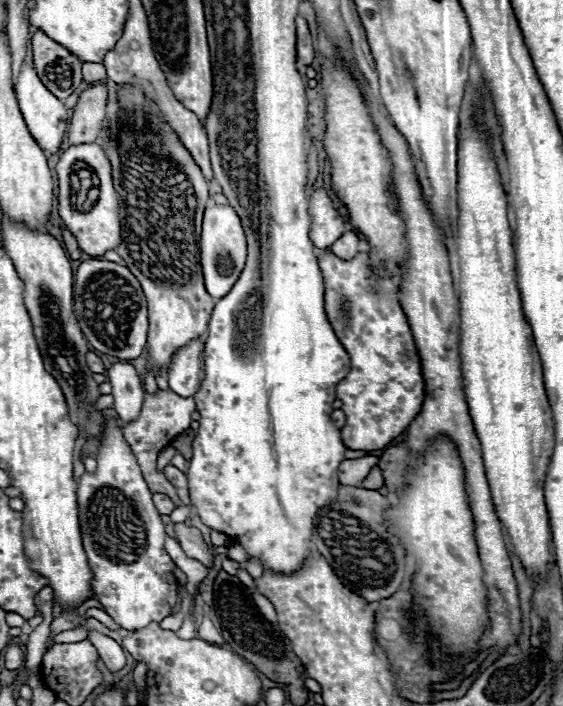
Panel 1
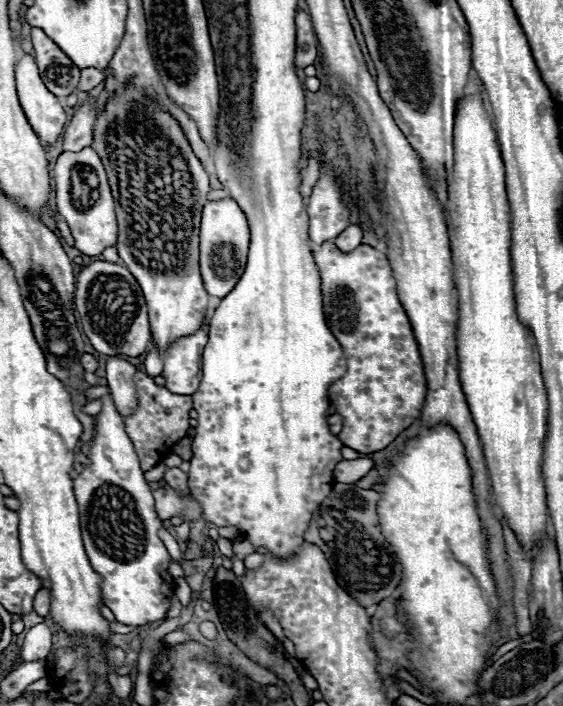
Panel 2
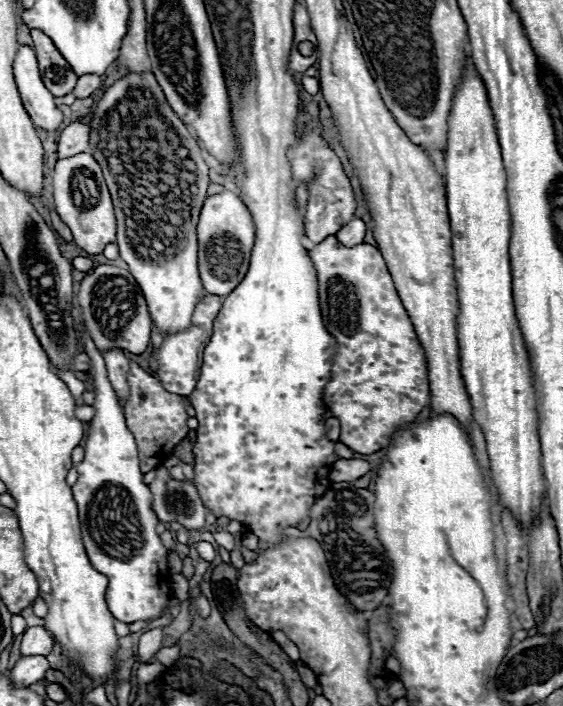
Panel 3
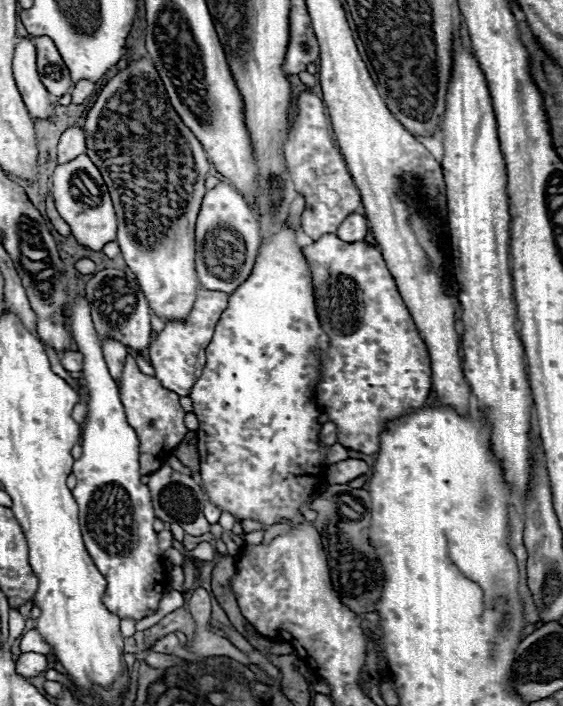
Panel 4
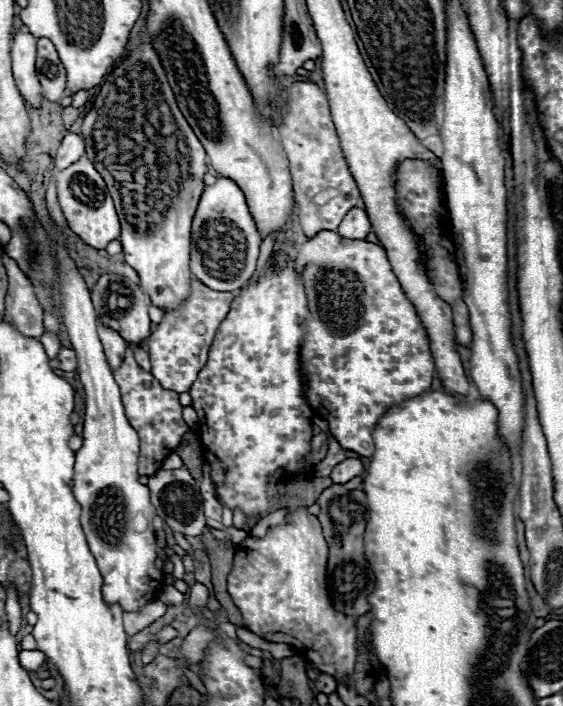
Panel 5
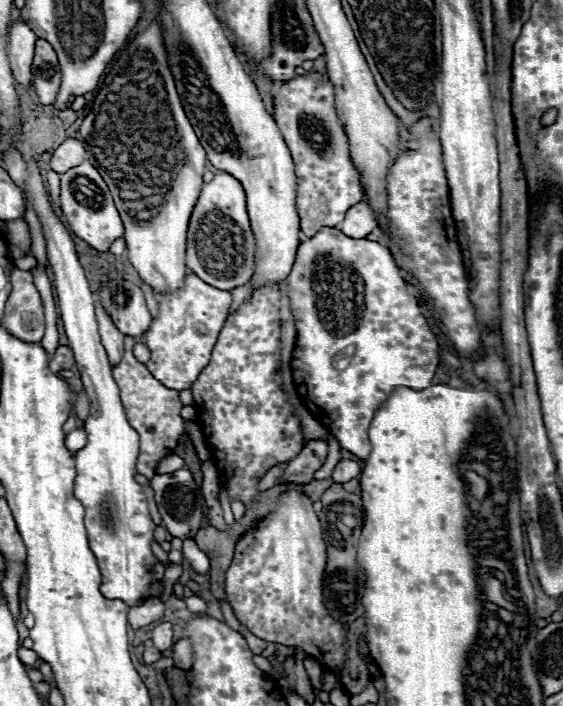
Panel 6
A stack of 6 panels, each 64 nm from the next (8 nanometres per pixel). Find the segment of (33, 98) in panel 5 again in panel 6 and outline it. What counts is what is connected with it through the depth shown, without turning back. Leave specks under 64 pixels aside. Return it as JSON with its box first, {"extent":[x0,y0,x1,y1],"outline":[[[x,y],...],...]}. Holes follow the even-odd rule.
{"extent":[8,20,38,86],"outline":[[[22,20],[12,22],[8,28],[8,60],[12,66],[12,74],[22,86],[32,86],[32,58],[34,58],[34,44],[38,36],[30,30],[30,26]]]}

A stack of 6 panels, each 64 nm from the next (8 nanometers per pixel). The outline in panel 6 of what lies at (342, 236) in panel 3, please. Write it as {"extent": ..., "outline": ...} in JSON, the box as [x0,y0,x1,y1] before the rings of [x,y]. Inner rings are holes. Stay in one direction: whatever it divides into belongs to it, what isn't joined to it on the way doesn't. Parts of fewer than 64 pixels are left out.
{"extent":[338,198,378,238],"outline":[[[364,198],[362,202],[354,204],[348,212],[342,224],[338,224],[338,228],[348,234],[350,238],[366,238],[372,230],[378,228],[376,222],[376,212],[372,210],[368,198]]]}

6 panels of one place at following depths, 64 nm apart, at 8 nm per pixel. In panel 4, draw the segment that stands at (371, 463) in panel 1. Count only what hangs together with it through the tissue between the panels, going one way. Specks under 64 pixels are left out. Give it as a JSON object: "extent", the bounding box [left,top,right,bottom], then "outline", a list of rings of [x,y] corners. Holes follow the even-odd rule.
{"extent":[326,458,368,484],"outline":[[[348,458],[348,460],[342,460],[334,466],[330,466],[326,472],[326,478],[330,484],[348,484],[350,480],[354,480],[366,472],[368,472],[368,466],[364,460]]]}

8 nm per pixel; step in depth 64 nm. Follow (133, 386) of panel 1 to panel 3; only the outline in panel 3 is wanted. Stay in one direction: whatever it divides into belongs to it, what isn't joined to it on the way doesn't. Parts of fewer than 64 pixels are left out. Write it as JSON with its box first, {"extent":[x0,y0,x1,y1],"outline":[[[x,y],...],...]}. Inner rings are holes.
{"extent":[104,348,128,404],"outline":[[[112,348],[104,352],[104,360],[106,360],[106,370],[108,370],[108,378],[120,398],[120,404],[124,404],[126,396],[128,396],[128,358],[124,356],[124,350],[120,348]]]}

